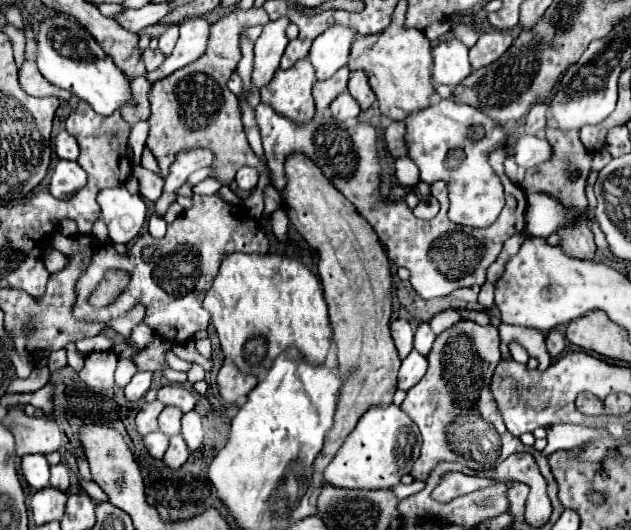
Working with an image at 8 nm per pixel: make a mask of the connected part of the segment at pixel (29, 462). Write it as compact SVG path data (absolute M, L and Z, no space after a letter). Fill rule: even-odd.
M30 454L22 458L22 474L32 488L48 488L50 486L50 464L42 454Z

